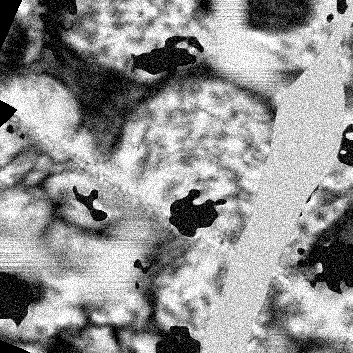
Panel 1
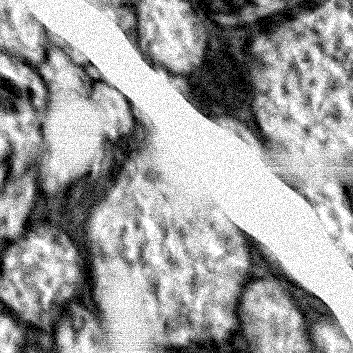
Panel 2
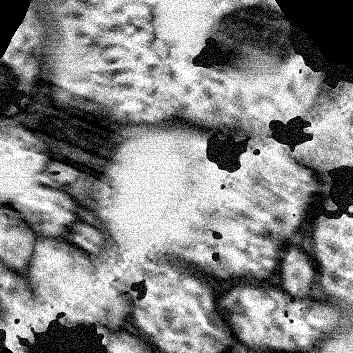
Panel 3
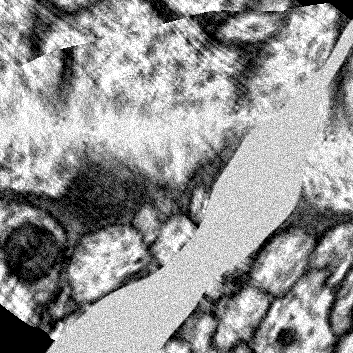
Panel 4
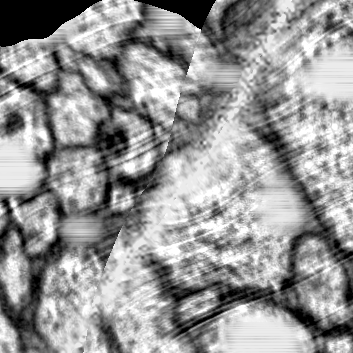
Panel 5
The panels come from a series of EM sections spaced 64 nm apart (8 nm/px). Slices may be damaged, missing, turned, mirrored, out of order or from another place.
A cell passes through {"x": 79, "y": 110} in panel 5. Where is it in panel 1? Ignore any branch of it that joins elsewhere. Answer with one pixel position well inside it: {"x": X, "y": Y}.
{"x": 5, "y": 207}

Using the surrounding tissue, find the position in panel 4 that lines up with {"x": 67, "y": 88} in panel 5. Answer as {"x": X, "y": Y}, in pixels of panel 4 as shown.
{"x": 231, "y": 335}

